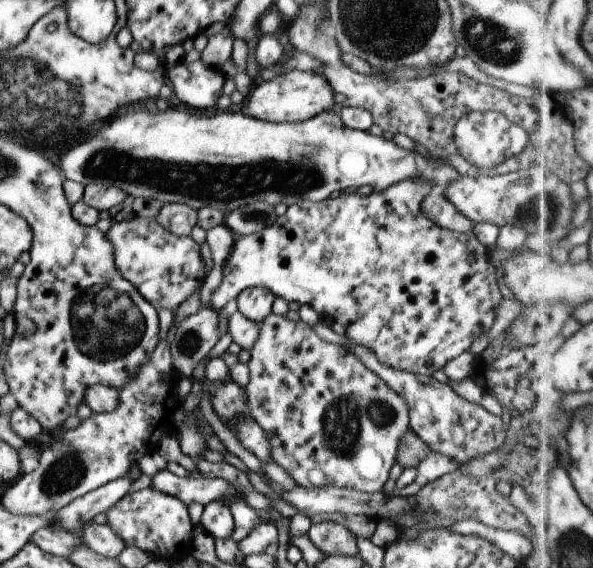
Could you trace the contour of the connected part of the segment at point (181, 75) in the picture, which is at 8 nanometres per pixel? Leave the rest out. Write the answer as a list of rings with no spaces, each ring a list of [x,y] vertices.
[[[204,59],[169,66],[168,77],[179,101],[191,109],[213,108],[222,96],[225,74],[220,68],[207,67]]]

